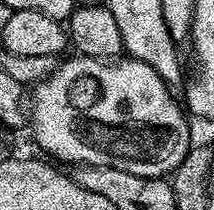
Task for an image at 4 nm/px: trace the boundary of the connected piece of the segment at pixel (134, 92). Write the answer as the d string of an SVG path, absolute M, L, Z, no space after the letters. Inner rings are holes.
M75 55L72 58L64 65L62 62L29 93L30 104L31 101L35 104L29 109L29 130L36 143L48 153L46 156L56 157L51 158L56 162L71 161L72 166L117 167L117 171L129 171L129 175L167 177L173 174L192 149L193 140L192 122L180 98L178 101L171 94L172 86L166 85L149 63L141 63L136 57L104 59Z

